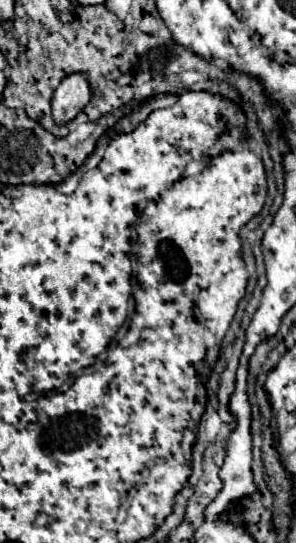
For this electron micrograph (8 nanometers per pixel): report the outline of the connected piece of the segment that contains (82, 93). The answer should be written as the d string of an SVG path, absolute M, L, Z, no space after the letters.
M70 73L64 77L52 97L52 117L56 123L72 121L90 101L92 89L86 73Z

